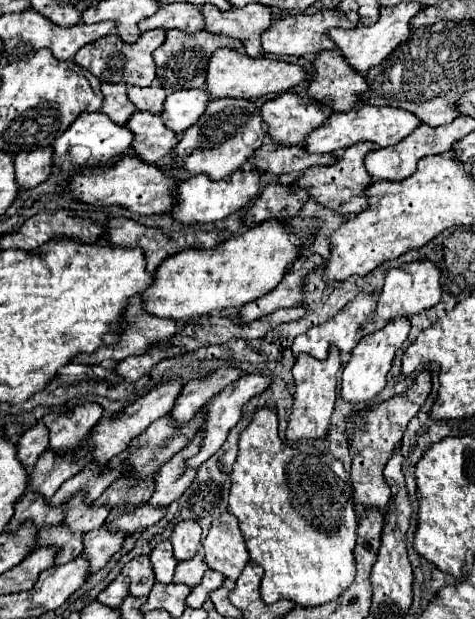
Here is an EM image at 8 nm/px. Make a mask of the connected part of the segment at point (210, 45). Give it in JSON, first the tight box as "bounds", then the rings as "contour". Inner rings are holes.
{"bounds":[153,29,243,91],"contour":[[[169,29],[165,43],[153,51],[153,59],[157,65],[157,81],[165,91],[177,91],[177,89],[203,89],[205,87],[205,67],[213,55],[215,49],[227,47],[227,49],[241,49],[243,43],[239,39],[231,39],[225,35],[213,35],[207,31],[197,31],[193,35],[187,35],[177,29]]]}

